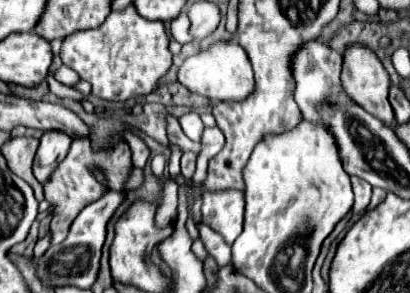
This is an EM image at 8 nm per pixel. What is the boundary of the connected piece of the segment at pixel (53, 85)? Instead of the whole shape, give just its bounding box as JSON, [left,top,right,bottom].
[46,76,82,100]

